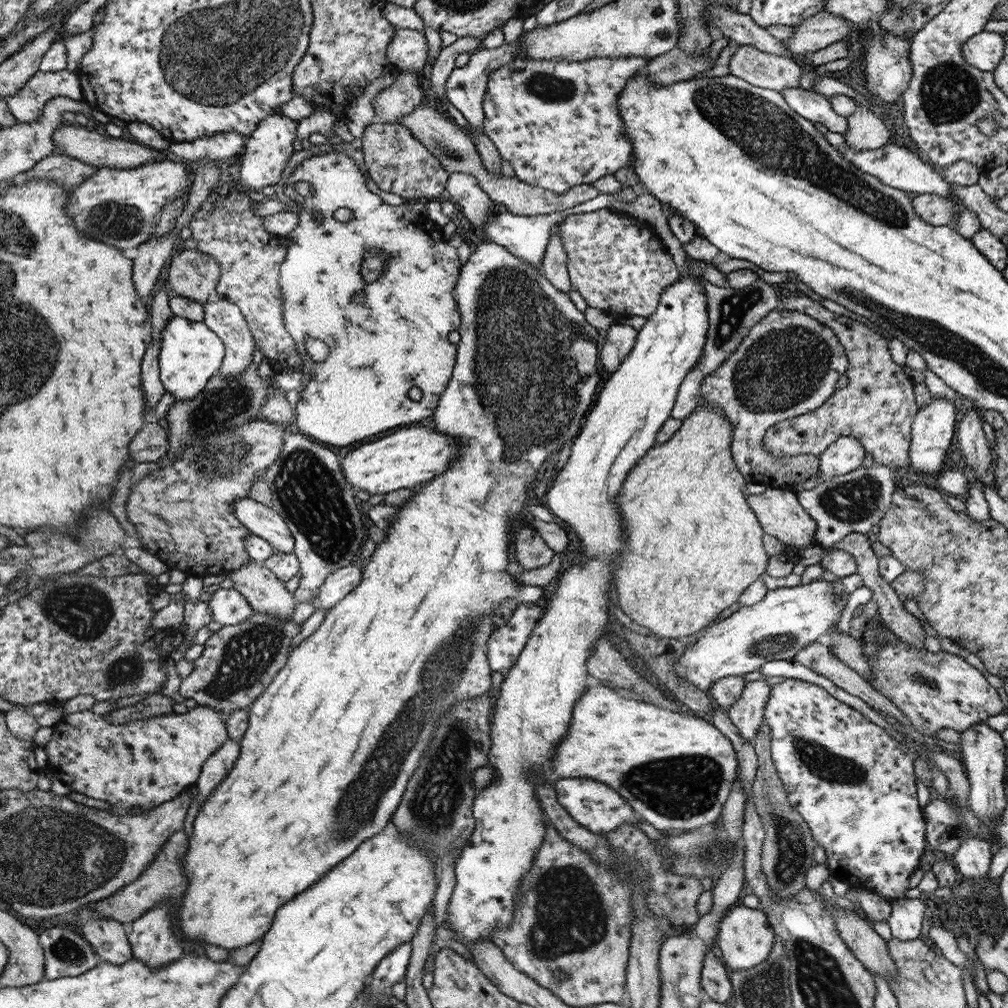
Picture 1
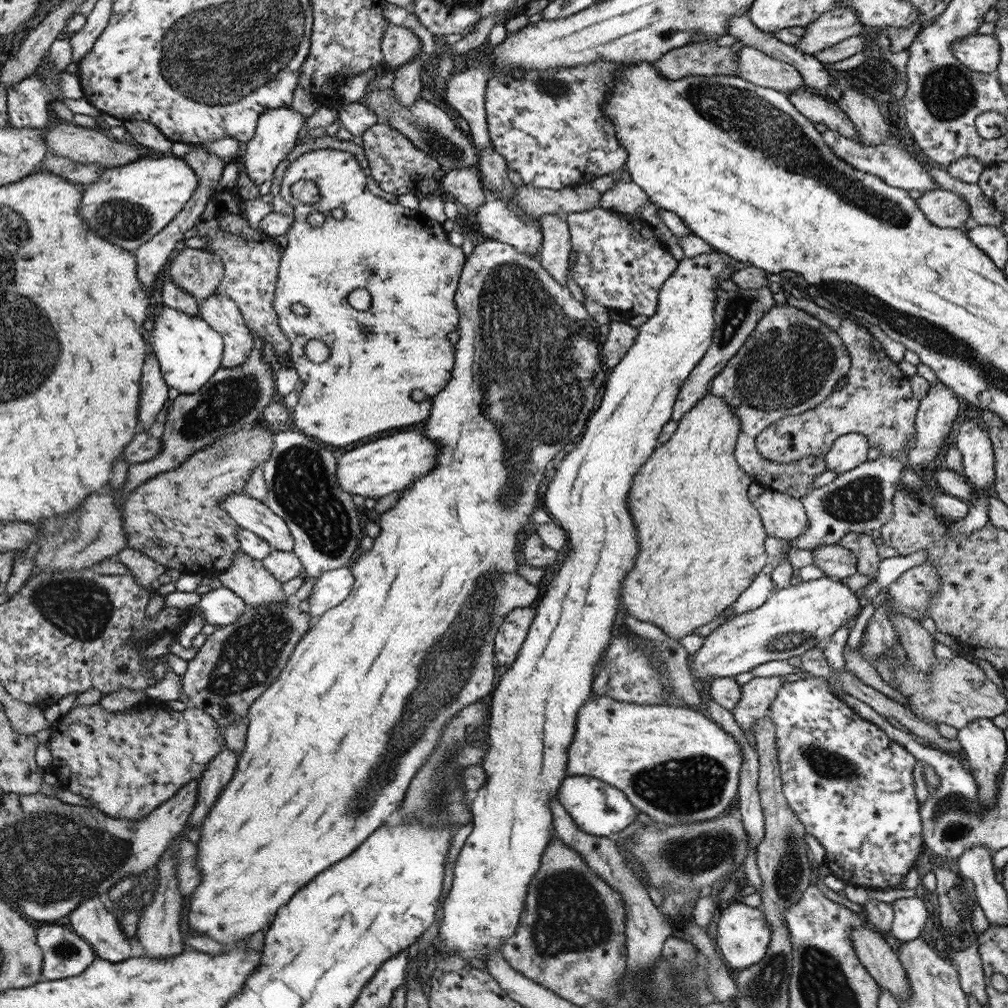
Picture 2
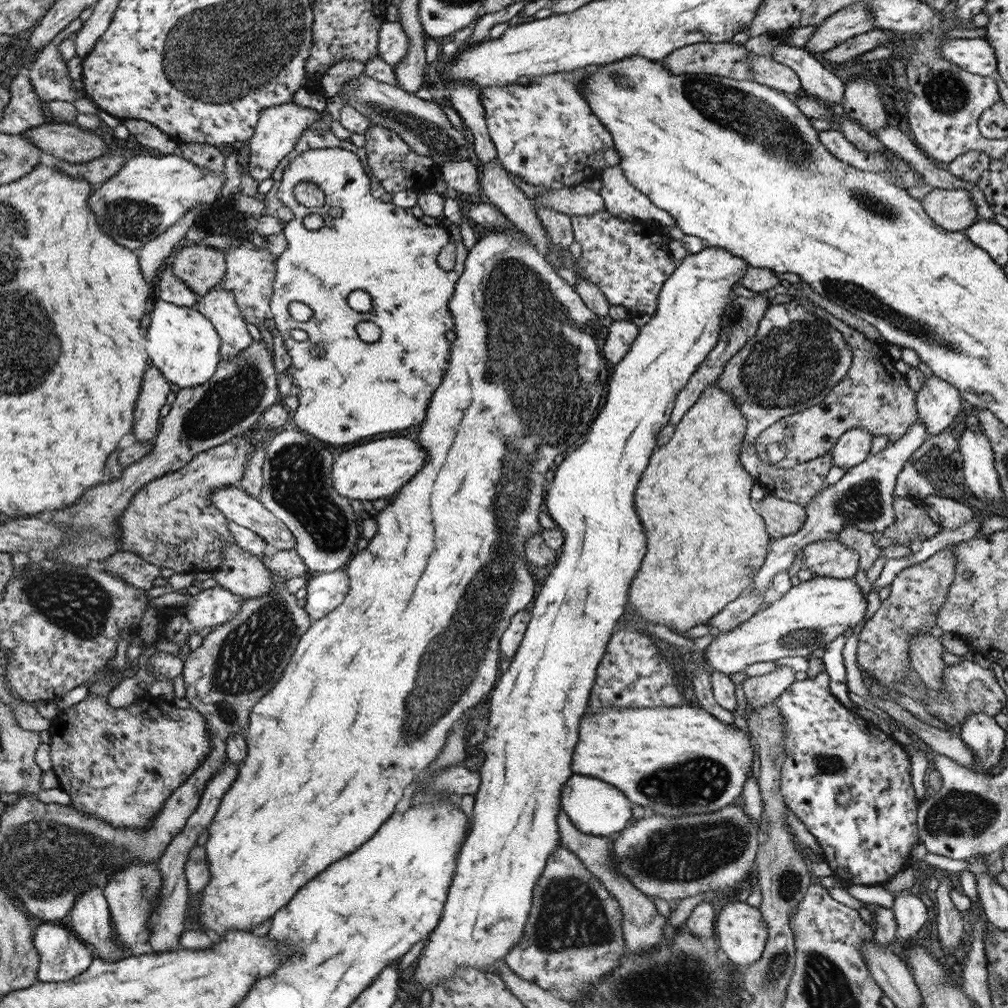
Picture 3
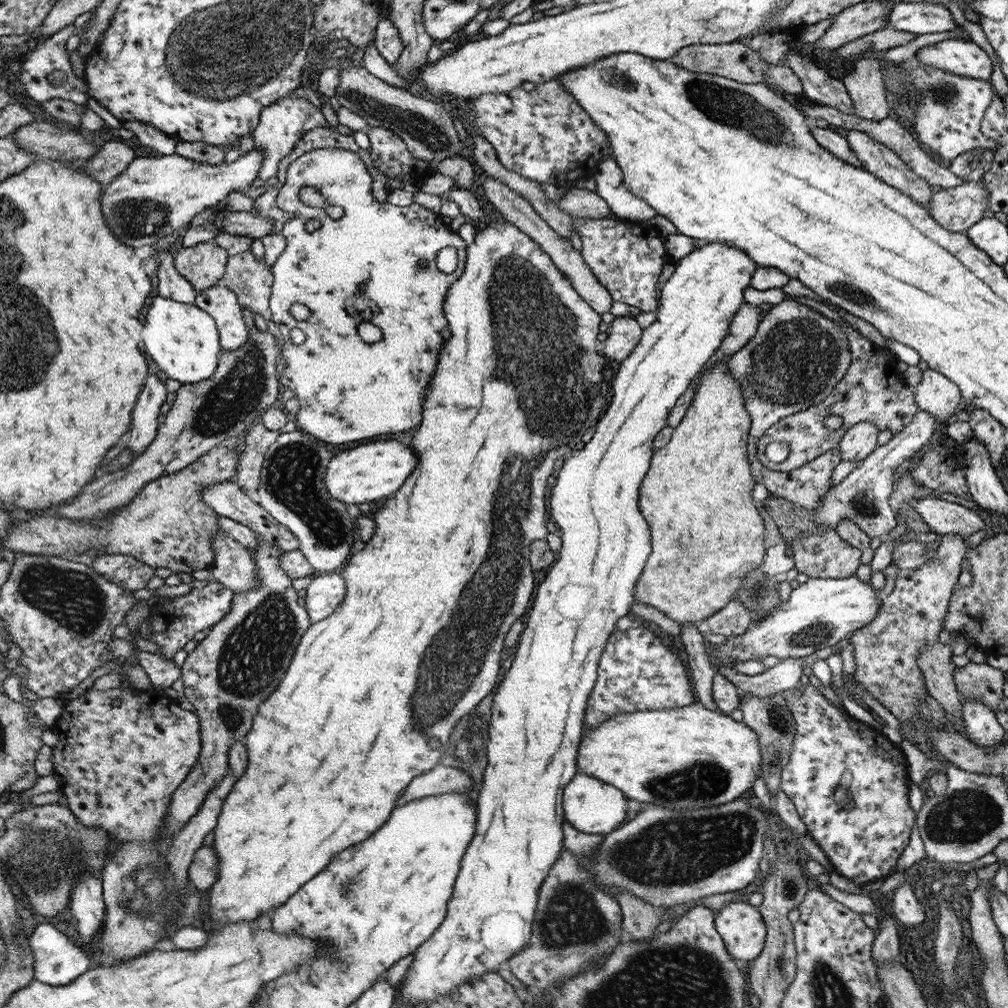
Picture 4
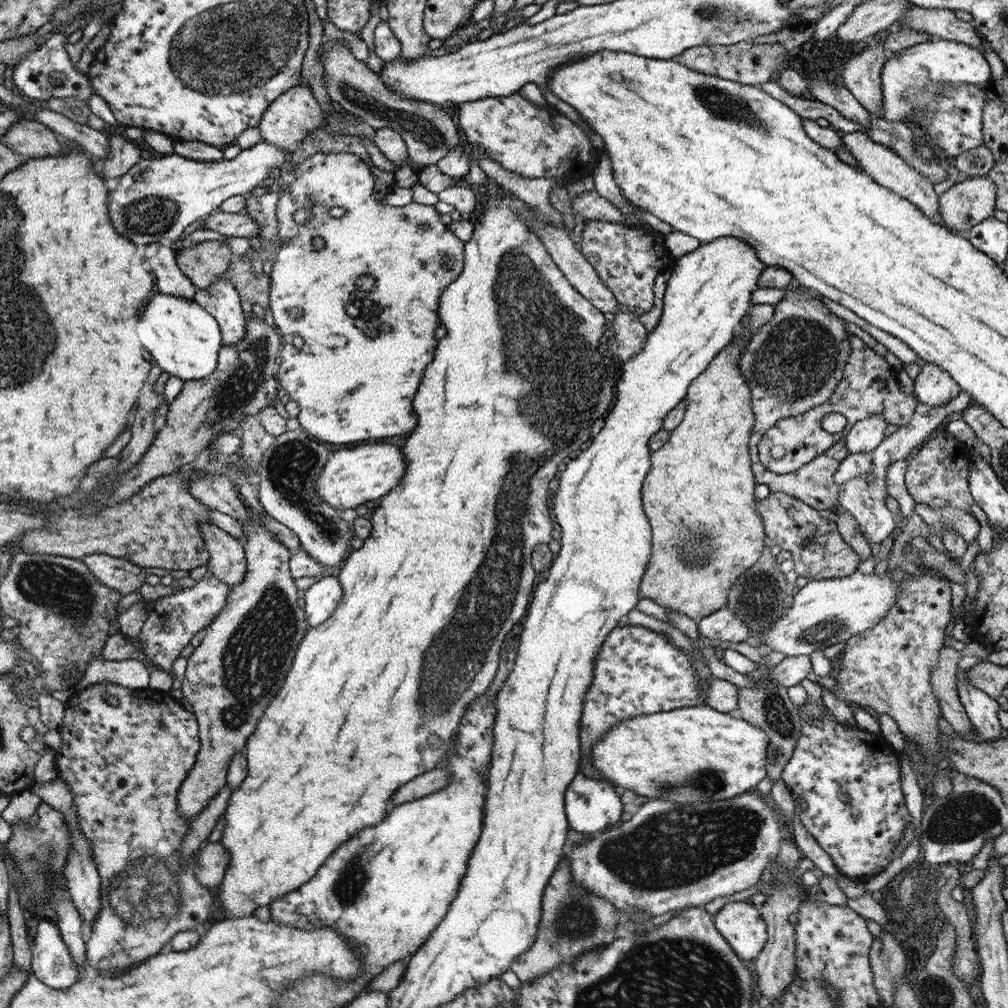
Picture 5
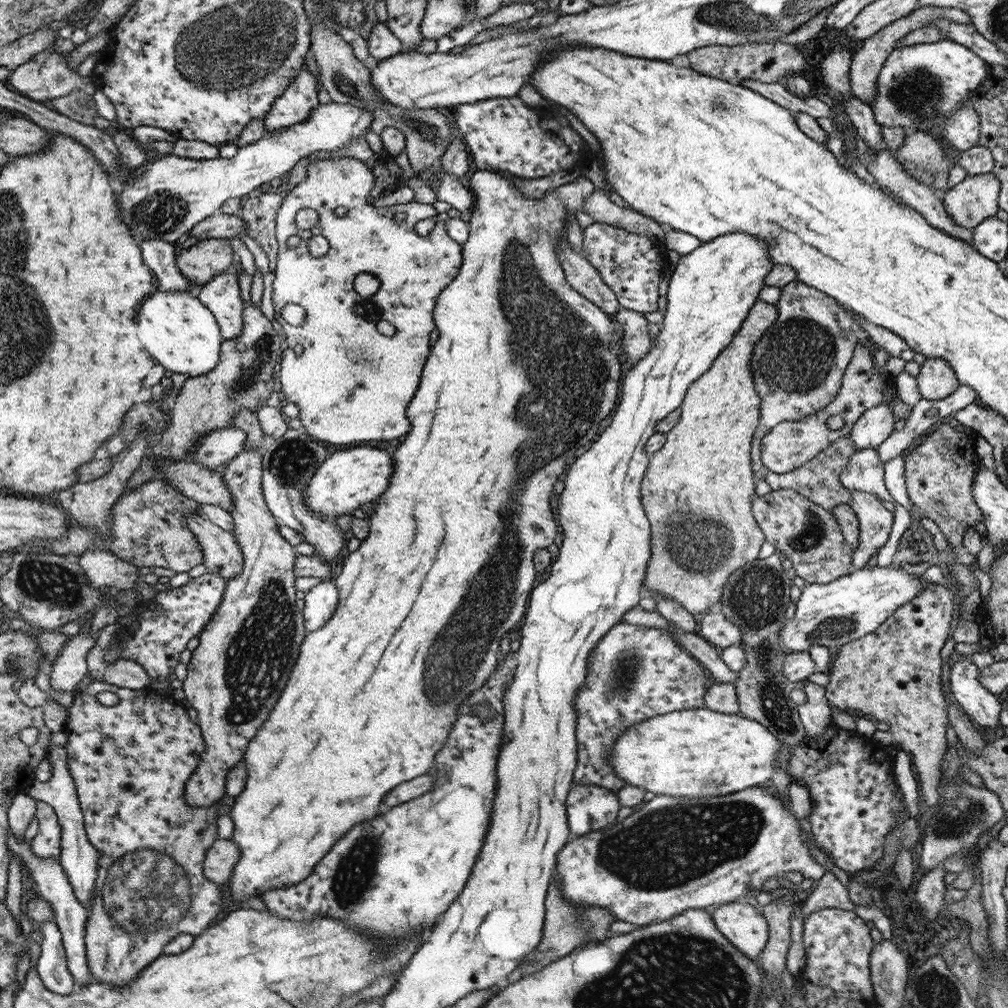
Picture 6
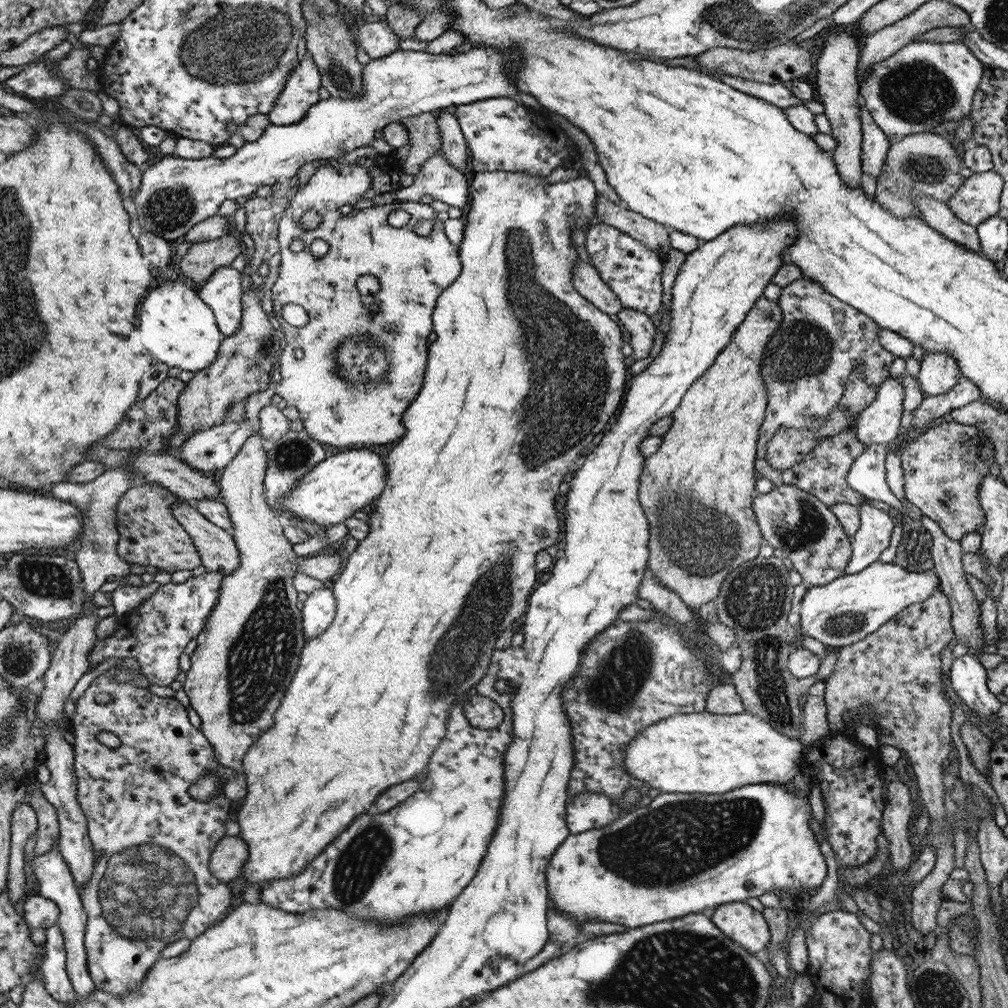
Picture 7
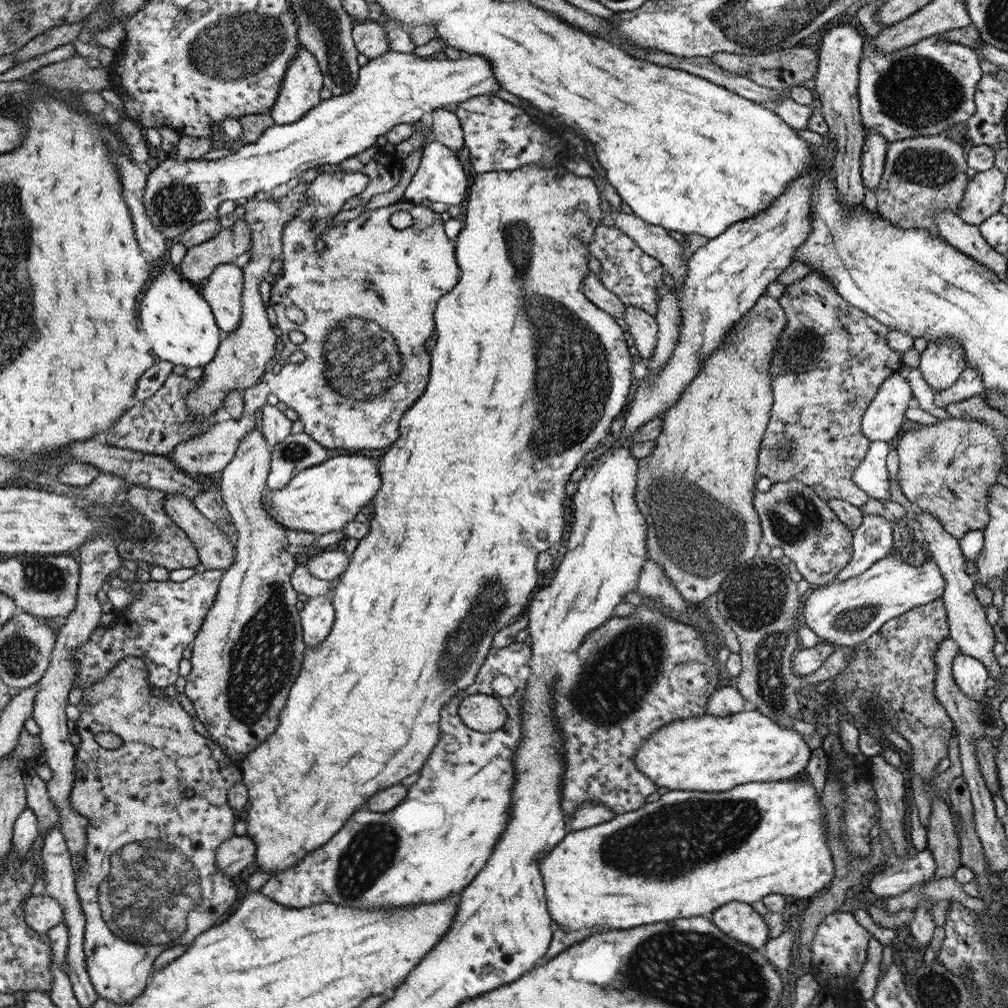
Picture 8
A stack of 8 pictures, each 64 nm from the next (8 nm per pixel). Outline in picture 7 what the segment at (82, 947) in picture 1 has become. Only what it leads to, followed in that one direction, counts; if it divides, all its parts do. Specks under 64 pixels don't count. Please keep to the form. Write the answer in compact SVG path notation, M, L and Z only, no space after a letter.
M58 926L46 929L46 941L43 944L46 948L46 955L44 955L40 968L44 976L45 990L62 1003L74 1003L76 994L66 972L67 952L63 934L64 932Z

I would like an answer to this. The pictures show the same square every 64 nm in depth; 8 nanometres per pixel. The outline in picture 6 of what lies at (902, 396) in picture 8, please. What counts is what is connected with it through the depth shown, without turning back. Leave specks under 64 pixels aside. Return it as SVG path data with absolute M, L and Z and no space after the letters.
M896 385L886 386L884 395L886 395L884 398L886 402L866 410L866 413L856 420L850 431L849 436L858 451L877 448L894 433L896 418L890 410L890 405L896 395Z

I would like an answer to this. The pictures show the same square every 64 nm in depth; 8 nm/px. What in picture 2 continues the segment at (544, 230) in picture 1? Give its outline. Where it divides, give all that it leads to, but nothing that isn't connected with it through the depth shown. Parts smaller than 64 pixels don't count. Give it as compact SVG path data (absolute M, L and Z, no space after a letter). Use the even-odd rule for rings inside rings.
M613 173L616 184L610 190L601 193L598 207L609 210L621 216L637 217L640 211L648 205L649 196L636 183L622 182L619 173ZM487 200L476 210L476 221L491 240L508 244L518 253L538 258L543 247L543 228L538 218L522 221L504 201Z

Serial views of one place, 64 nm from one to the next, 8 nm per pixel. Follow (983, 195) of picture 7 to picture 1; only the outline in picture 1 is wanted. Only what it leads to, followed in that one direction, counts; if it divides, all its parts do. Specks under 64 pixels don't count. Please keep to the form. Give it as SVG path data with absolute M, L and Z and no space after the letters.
M936 194L917 195L912 198L914 212L931 225L954 226L956 223L956 202L948 196Z

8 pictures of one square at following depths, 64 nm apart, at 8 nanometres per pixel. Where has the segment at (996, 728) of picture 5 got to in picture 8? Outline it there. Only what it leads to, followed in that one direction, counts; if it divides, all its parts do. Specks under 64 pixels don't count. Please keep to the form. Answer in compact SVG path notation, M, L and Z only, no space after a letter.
M960 652L953 658L952 672L958 688L968 698L972 698L976 702L988 700L986 690L990 687L991 676L984 663L973 656Z

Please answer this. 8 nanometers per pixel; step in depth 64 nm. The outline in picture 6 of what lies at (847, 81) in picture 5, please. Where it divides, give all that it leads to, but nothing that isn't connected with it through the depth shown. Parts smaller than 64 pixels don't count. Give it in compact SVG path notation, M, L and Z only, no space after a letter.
M922 6L913 10L908 16L900 18L894 21L892 25L886 26L883 30L880 30L877 34L866 38L860 43L860 50L854 53L852 57L852 63L850 63L850 86L852 86L852 94L854 97L858 97L861 101L868 103L869 105L874 102L876 98L876 86L878 86L878 74L884 64L887 62L888 55L894 51L898 41L904 39L906 34L919 30L920 28L929 27L932 19L938 19L938 17L944 17L944 19L952 19L959 24L968 24L971 22L970 15L958 8L940 8L938 6Z

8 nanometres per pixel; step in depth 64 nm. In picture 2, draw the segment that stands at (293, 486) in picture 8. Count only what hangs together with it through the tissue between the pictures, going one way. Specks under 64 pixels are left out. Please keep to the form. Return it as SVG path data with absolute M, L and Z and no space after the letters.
M416 430L396 432L392 436L380 438L376 442L364 444L342 456L342 470L338 462L338 479L342 471L342 487L354 494L360 494L366 498L382 497L390 492L404 490L412 482L416 482L420 476L430 474L436 468L440 456L440 447L434 443L428 435Z

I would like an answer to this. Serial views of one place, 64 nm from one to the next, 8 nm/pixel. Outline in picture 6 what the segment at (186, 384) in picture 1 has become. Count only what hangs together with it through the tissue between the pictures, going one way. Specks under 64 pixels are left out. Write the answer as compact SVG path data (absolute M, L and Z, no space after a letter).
M186 290L155 291L142 306L142 330L138 334L142 334L145 349L150 350L157 365L190 379L202 378L216 368L225 342L216 316Z

